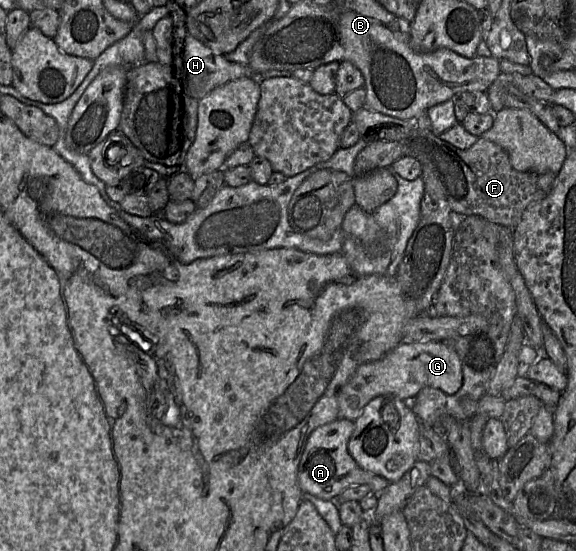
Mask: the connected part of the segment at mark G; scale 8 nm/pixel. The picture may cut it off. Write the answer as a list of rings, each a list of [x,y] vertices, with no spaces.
[[[403,341],[381,359],[360,365],[338,391],[339,418],[355,422],[364,406],[375,397],[392,395],[411,401],[425,387],[433,387],[447,394],[456,393],[463,383],[460,358],[449,342]]]

